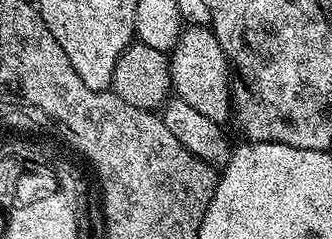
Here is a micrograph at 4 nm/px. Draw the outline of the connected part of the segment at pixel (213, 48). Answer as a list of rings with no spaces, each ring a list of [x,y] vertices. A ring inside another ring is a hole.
[[[186,26],[168,57],[170,84],[177,98],[208,116],[208,120],[229,123],[232,118],[232,71],[214,31],[209,26]]]

